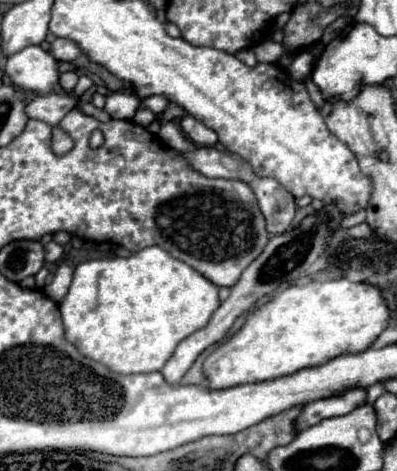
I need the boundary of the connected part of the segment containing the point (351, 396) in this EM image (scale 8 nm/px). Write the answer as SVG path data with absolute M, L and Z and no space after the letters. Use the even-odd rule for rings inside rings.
M350 389L350 391L346 391L342 395L336 395L336 397L312 401L312 403L302 407L298 419L294 421L294 427L296 427L296 431L302 431L310 425L320 423L322 419L346 415L346 413L354 411L356 407L360 407L364 403L364 397L366 397L364 389Z

